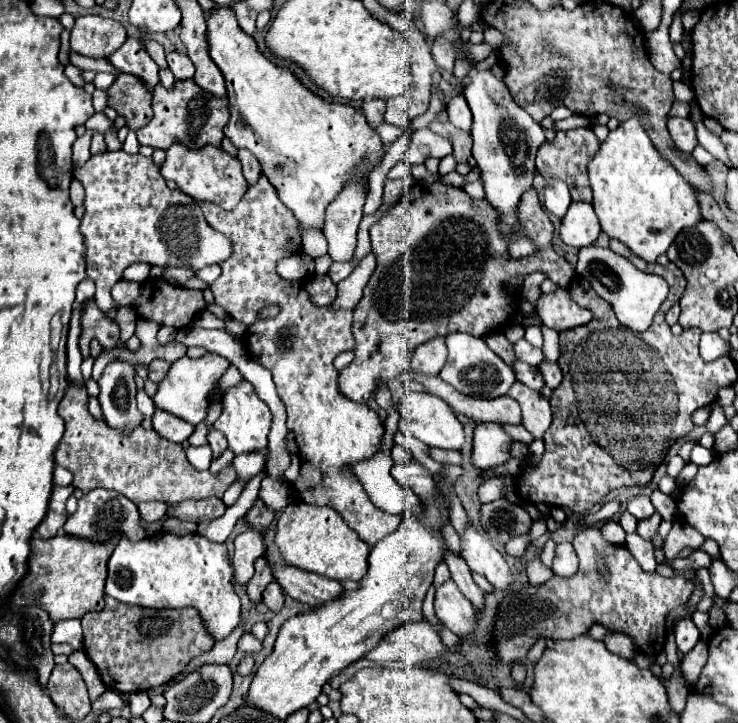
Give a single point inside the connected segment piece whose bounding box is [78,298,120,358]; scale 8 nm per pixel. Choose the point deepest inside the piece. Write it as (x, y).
(95, 324)

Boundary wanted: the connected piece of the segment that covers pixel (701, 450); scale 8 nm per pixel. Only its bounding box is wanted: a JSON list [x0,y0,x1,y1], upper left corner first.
[690,444,714,466]

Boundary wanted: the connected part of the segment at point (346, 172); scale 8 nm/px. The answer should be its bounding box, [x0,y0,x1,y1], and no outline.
[206,8,386,232]

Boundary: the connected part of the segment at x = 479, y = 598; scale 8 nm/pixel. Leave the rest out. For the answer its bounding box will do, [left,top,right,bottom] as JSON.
[446,550,486,612]

